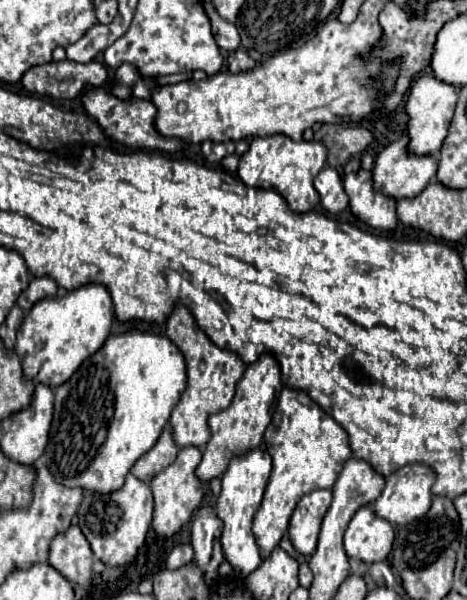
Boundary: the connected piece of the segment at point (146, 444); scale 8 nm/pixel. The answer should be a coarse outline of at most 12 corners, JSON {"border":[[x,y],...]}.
{"border":[[110,334],[54,388],[46,466],[118,490],[186,388],[180,348]]}

